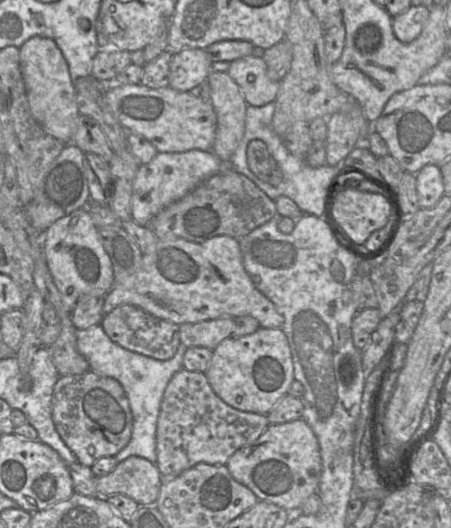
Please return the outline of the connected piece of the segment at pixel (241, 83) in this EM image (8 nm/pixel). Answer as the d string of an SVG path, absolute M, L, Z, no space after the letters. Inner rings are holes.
M261 52L230 62L227 73L238 85L248 105L264 106L275 101L280 82L268 77Z

